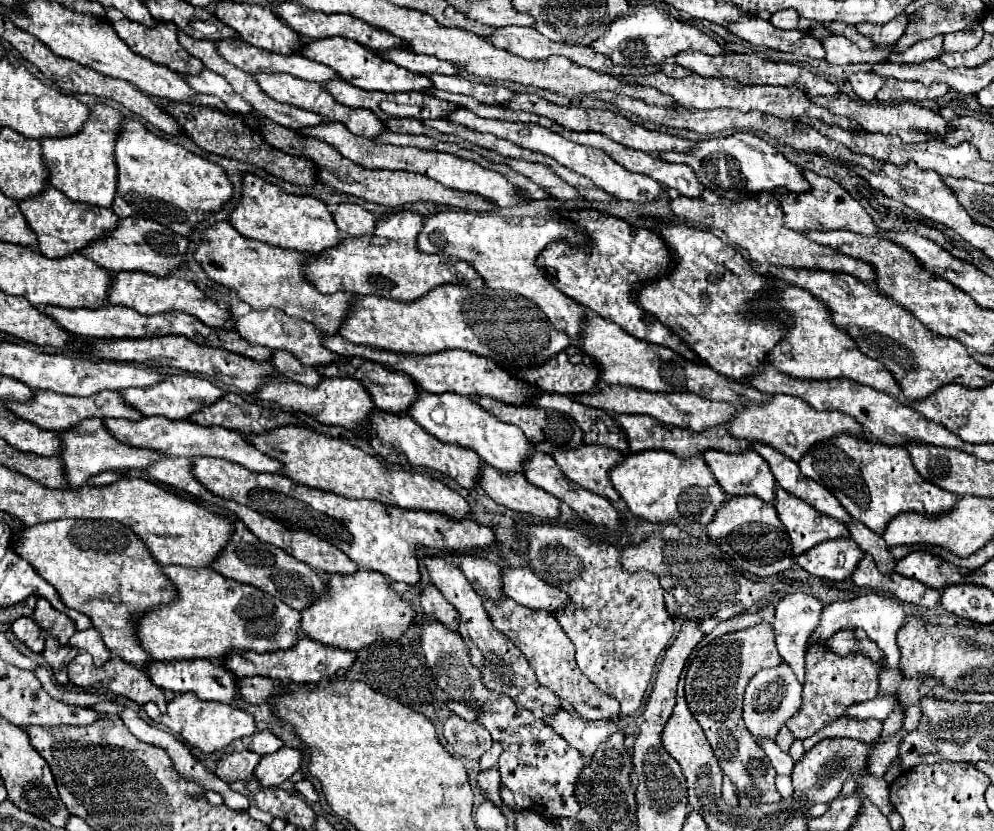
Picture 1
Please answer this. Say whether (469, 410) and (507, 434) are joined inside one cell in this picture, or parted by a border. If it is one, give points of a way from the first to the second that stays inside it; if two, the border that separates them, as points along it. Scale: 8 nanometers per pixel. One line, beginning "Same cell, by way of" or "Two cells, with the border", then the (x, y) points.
Same cell, by way of (488, 421)

